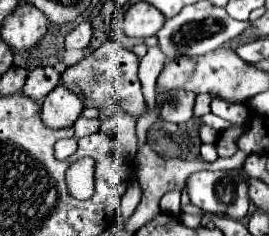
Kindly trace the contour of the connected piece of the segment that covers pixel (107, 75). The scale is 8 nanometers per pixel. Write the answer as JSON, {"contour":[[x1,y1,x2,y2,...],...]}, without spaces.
{"contour":[[108,40,90,56,80,60,72,68,66,68,66,72,62,74,62,84,78,92,84,98,86,108,106,108,110,104,118,104,122,110,140,118,146,112,146,102,140,90,138,62,140,60,134,52,122,48,118,42]]}

